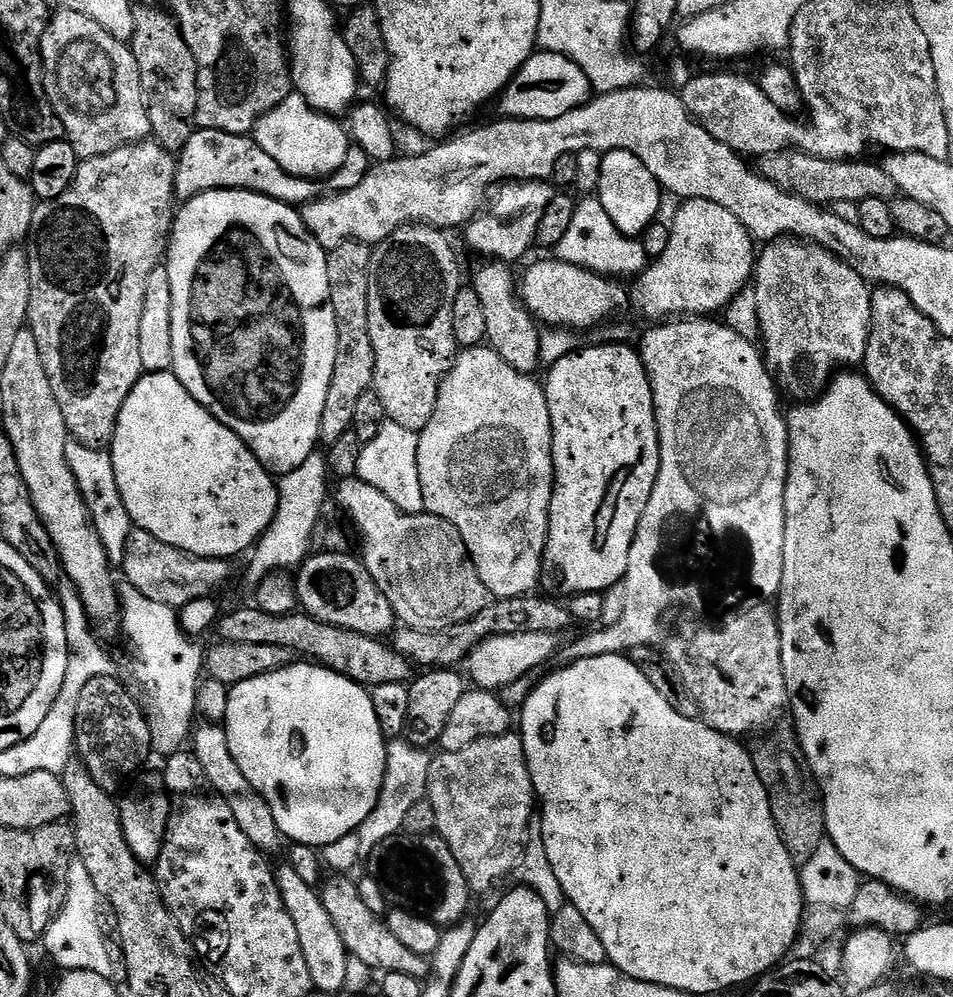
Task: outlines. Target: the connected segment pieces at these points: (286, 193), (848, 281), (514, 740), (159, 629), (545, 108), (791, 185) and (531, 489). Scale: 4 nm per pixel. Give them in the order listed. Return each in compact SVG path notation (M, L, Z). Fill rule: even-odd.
M201 128L193 131L190 142L178 153L174 190L177 201L193 200L200 192L235 190L257 192L283 204L303 206L321 199L321 181L316 178L292 176L284 172L251 135L226 134L222 130Z
M793 236L767 241L757 255L753 290L765 363L786 394L809 399L837 370L863 363L872 321L871 287L832 252Z
M515 731L494 738L482 738L462 746L462 750L437 751L431 757L427 799L434 806L438 836L446 840L473 893L488 892L503 876L511 877L524 855L528 828L534 819L536 791L532 789L530 770L524 753L524 740Z
M131 586L119 589L122 632L132 643L132 656L136 659L136 676L144 683L148 695L146 713L152 731L155 755L173 756L189 743L194 732L192 719L197 719L196 691L206 672L206 656L195 648L193 637L180 625L177 609L151 601L138 594Z
M543 50L537 51L514 74L498 97L505 117L513 120L553 120L570 114L593 99L594 89L582 70L570 58Z
M788 148L775 151L774 154L761 157L758 170L774 182L784 192L794 192L808 201L821 206L828 206L836 201L854 201L860 203L866 198L893 199L898 192L896 183L883 165L866 162L867 159L830 160L806 154L800 149Z
M481 346L463 349L452 362L452 368L436 395L434 414L430 422L418 434L418 482L422 484L424 512L430 516L441 516L450 522L462 534L462 542L466 542L466 550L474 566L478 570L478 578L484 583L483 591L497 600L527 596L537 591L542 580L542 561L544 546L548 542L548 511L552 497L552 423L550 422L550 406L546 402L543 383L526 373L519 373L513 366L504 362L493 348Z

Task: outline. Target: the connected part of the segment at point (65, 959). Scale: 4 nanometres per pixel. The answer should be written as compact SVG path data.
M79 858L73 859L68 873L68 893L64 899L64 904L60 908L60 913L54 918L54 922L46 931L44 931L44 939L42 947L52 955L54 963L60 967L60 970L71 970L81 968L87 972L93 972L99 976L111 977L112 960L114 964L114 956L108 953L108 944L104 941L104 932L100 929L100 908L102 912L102 901L100 896L94 890L94 881L90 878L90 873L86 871L86 866L82 866Z

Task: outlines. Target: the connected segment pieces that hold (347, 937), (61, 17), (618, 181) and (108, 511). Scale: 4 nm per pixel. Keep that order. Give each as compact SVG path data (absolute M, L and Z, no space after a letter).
M344 874L330 876L329 880L327 877L323 881L319 893L334 926L338 926L338 934L342 934L342 942L346 942L349 957L358 958L371 970L380 968L381 973L410 974L423 981L430 972L429 957L408 950L406 946L402 946L402 942L398 942L398 938L394 938L394 934L390 934L387 923L376 916L374 910L369 910L366 902L362 902L362 894L358 894L358 883L355 879L347 880L350 878Z
M57 7L49 15L48 25L42 34L40 63L50 106L54 106L58 118L62 118L64 135L81 160L110 154L124 144L139 144L152 136L148 103L144 101L138 62L131 47L125 41L114 38L114 34L106 34L106 30L102 30L102 26L94 22L94 18L78 14L78 10Z
M624 150L610 151L603 155L596 196L619 232L635 237L642 235L659 217L658 212L664 198L660 184L650 170L634 154Z
M69 442L66 446L66 462L78 482L78 490L82 490L82 498L90 510L92 521L98 530L98 538L102 538L102 546L109 561L116 566L123 565L126 542L134 530L134 525L126 510L126 502L122 502L122 494L118 494L118 478L114 478L111 455L98 448L87 448Z

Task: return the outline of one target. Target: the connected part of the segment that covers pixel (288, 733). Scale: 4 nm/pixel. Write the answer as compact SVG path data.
M293 662L284 668L267 672L256 678L250 678L246 682L231 685L222 727L228 739L230 754L234 754L234 762L238 762L238 766L242 769L242 774L246 774L250 786L254 786L254 790L258 790L258 794L262 794L262 798L266 798L270 811L274 813L274 822L278 826L281 837L292 844L305 844L311 848L323 850L340 838L355 833L374 810L386 774L389 741L380 725L380 716L376 713L372 693L365 685L356 684L343 672L333 672L332 669L315 662L302 663L306 664Z

